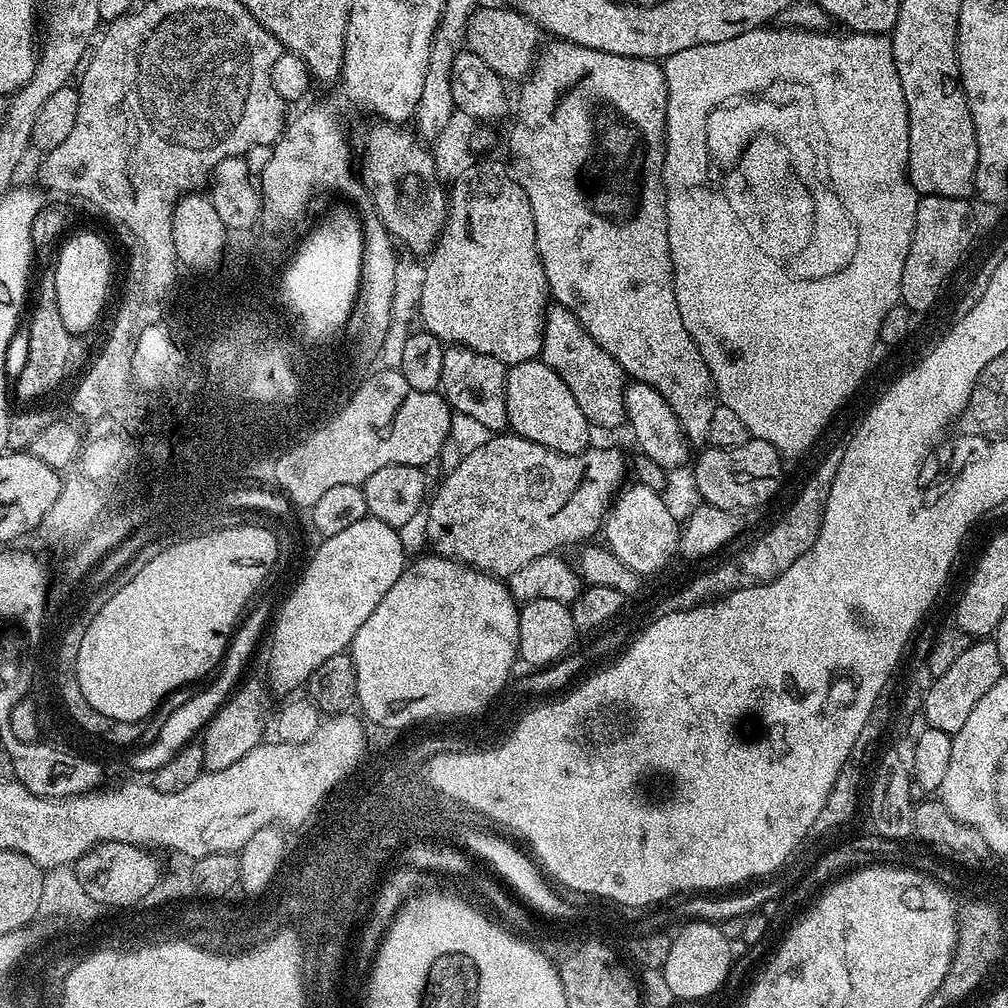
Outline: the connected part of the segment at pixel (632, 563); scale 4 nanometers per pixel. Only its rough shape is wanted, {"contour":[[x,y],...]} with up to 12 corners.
{"contour":[[621,487],[603,543],[648,578],[674,559],[681,525],[661,493]]}

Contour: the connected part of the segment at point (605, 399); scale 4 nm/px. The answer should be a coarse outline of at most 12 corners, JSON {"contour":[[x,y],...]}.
{"contour":[[553,303],[540,351],[589,425],[625,423],[622,366]]}

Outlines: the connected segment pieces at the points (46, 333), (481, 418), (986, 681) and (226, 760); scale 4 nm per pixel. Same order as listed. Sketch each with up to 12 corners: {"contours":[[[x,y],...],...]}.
{"contours":[[[55,271],[40,280],[14,396],[40,400],[64,380],[73,333]],[[448,346],[439,391],[453,413],[508,428],[506,366]],[[980,638],[924,693],[927,727],[955,734],[1005,675]],[[245,679],[202,733],[204,771],[265,739],[270,689]]]}

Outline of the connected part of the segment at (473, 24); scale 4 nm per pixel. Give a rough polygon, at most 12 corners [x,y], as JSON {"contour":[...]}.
{"contour":[[477,7],[467,47],[505,81],[537,61],[542,30],[523,12]]}

